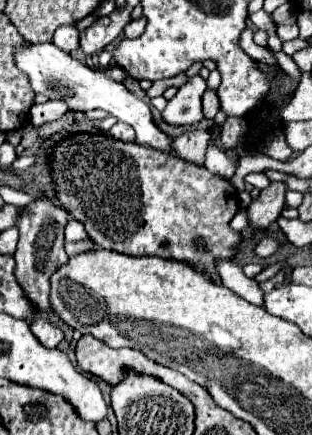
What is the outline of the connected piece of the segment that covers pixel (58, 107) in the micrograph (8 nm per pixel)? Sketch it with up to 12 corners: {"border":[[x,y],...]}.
{"border":[[63,101],[33,105],[29,121],[35,128],[69,113]]}

